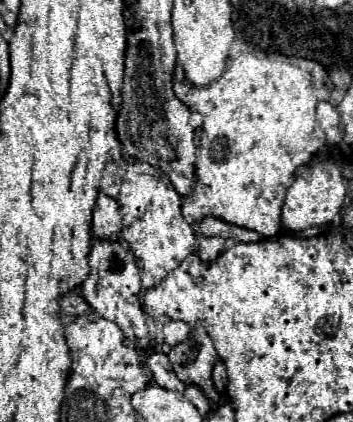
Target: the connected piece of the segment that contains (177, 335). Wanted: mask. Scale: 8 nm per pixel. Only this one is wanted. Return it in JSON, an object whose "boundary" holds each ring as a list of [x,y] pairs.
{"boundary":[[[183,323],[183,327],[163,327],[163,335],[165,335],[165,341],[167,345],[177,345],[179,341],[183,341],[189,333],[189,327]]]}

